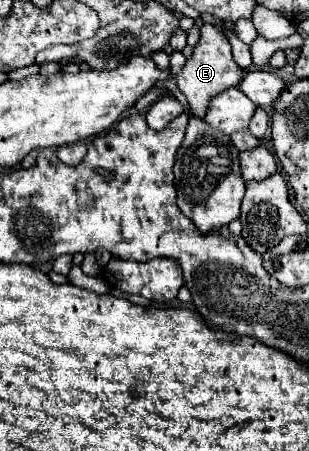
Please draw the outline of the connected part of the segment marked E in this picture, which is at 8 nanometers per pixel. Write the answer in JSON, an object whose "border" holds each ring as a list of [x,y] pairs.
{"border":[[[203,24],[199,46],[195,46],[193,56],[185,62],[181,74],[177,76],[177,86],[183,92],[183,96],[187,98],[191,114],[201,116],[201,120],[203,120],[209,100],[215,98],[219,92],[237,86],[241,82],[241,78],[243,78],[243,70],[233,60],[231,44],[227,42],[225,34],[219,28],[211,26],[211,24]]]}

